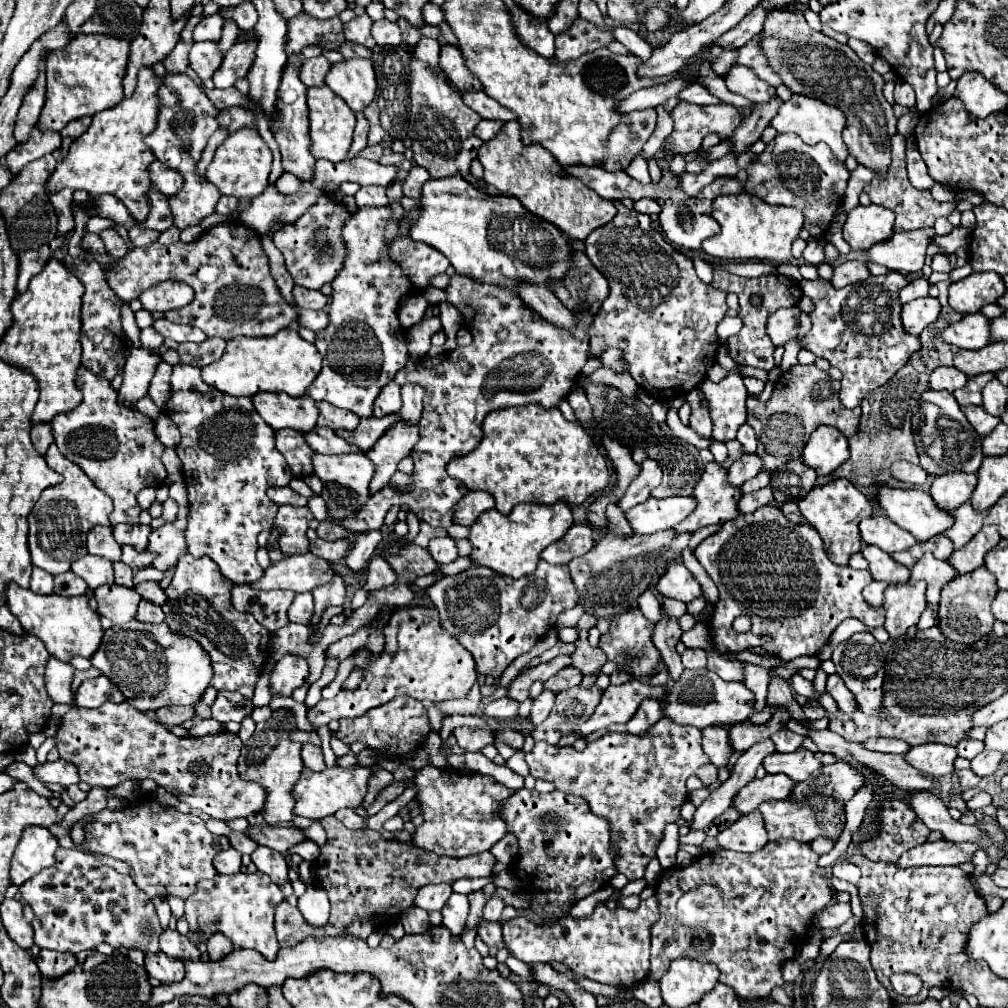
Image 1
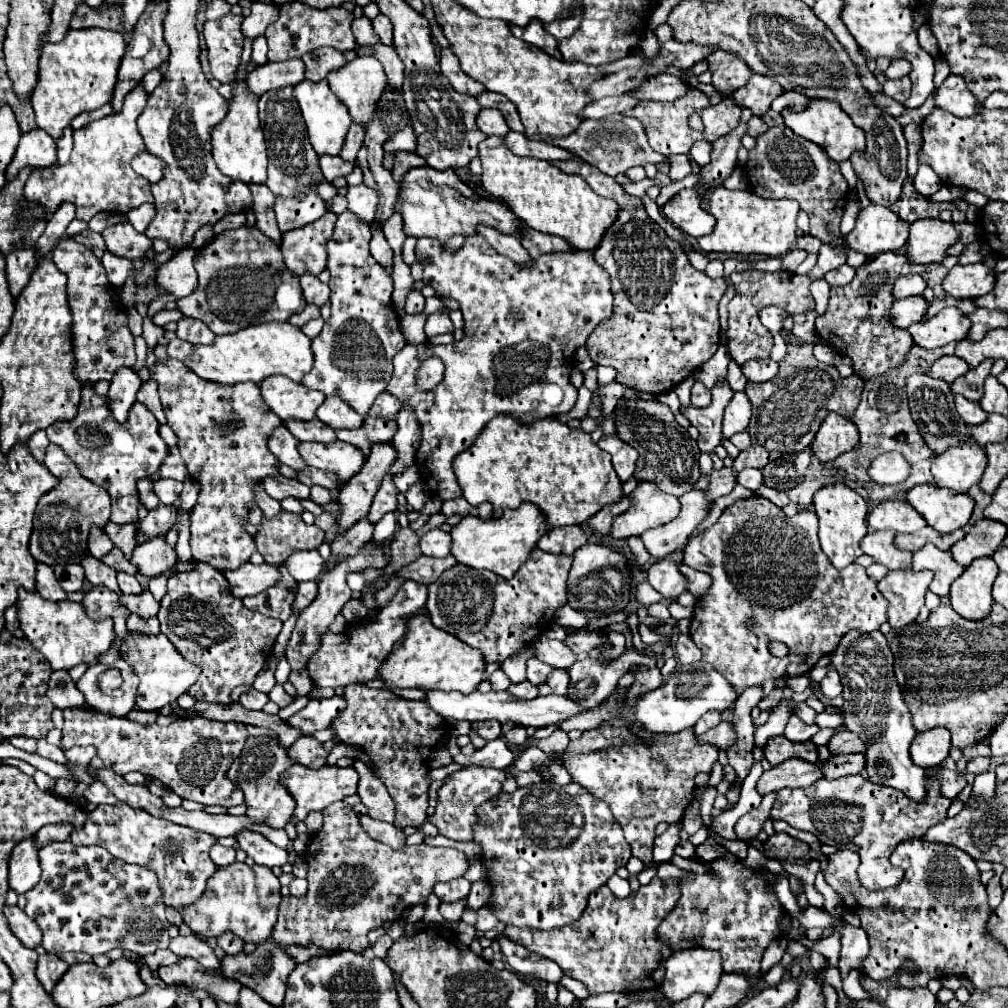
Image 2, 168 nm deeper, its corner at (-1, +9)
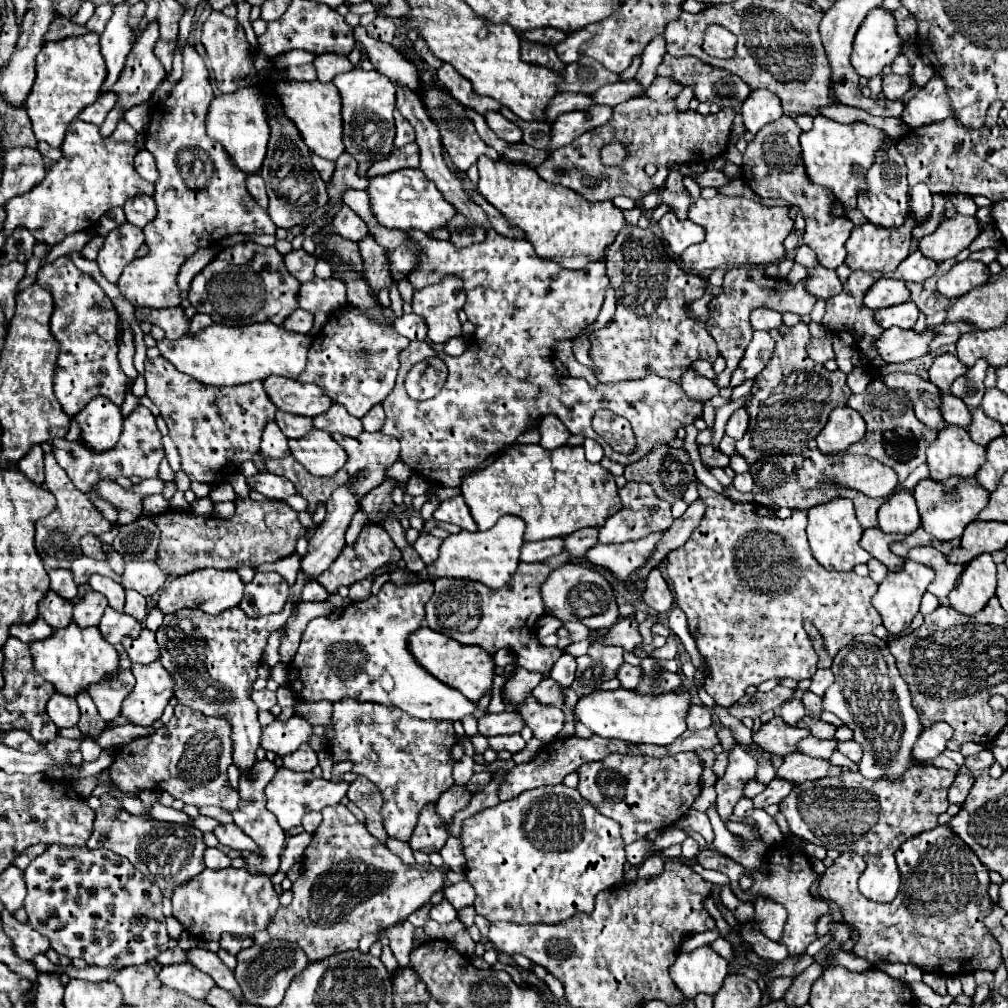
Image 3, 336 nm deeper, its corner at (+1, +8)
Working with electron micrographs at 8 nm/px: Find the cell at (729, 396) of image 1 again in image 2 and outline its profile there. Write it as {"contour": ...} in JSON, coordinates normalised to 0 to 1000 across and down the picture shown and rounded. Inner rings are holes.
{"contour":[[[730,388],[718,408],[718,422],[716,422],[718,434],[726,434],[728,430],[738,428],[744,420],[744,414],[746,414],[746,402],[740,390]]]}

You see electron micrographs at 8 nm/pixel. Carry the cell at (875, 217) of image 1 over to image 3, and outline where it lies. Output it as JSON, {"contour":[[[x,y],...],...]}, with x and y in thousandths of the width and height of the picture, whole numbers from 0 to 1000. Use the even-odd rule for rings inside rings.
{"contour":[[[901,216],[899,224],[893,224],[889,228],[869,228],[869,224],[865,222],[857,222],[857,224],[849,224],[839,240],[839,264],[847,270],[847,268],[857,268],[857,270],[887,270],[891,266],[891,262],[901,256],[903,252],[903,242],[905,242],[905,226],[907,220],[905,216]]]}

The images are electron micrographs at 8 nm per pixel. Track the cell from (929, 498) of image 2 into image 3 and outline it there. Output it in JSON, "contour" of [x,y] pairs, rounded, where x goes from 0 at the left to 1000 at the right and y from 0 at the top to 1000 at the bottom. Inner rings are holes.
{"contour":[[[917,474],[907,484],[907,494],[911,498],[911,506],[915,512],[915,524],[927,534],[938,538],[952,534],[956,524],[970,516],[972,506],[978,504],[982,488],[976,486],[968,474],[938,474],[937,478],[929,478],[925,474]]]}

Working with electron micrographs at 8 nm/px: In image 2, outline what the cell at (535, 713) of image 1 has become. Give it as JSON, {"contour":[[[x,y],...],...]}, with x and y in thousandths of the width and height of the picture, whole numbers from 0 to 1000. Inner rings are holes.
{"contour":[[[550,664],[546,668],[546,672],[542,674],[542,680],[548,684],[550,689],[562,689],[562,682],[563,682],[563,668],[560,664]]]}

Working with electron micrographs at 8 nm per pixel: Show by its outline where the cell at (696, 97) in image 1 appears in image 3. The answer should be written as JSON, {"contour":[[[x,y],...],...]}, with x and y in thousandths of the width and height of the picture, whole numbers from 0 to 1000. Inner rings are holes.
{"contour":[[[625,79],[625,81],[609,81],[609,83],[603,83],[603,85],[597,85],[595,89],[591,89],[587,93],[587,101],[589,103],[595,103],[595,105],[613,105],[629,95],[635,93],[635,83]]]}

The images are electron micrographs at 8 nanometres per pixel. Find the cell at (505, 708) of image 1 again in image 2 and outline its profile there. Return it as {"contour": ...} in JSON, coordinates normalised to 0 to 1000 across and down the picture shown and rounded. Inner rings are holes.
{"contour":[[[526,676],[508,678],[504,682],[504,688],[508,688],[510,691],[516,691],[516,693],[530,693],[530,691],[534,691],[534,684],[530,680],[526,680]]]}

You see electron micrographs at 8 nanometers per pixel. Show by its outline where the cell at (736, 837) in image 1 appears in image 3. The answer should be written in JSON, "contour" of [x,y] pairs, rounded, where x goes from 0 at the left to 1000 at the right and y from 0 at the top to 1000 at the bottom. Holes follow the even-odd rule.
{"contour":[[[770,770],[770,772],[760,780],[760,784],[748,792],[748,798],[750,798],[750,802],[758,802],[758,800],[762,800],[762,798],[774,798],[774,796],[786,786],[786,782],[788,782],[786,776]]]}

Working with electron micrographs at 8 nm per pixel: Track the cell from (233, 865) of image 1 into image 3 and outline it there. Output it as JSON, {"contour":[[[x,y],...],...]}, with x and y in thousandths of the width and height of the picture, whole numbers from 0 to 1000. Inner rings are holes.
{"contour":[[[204,841],[202,843],[202,857],[208,863],[222,863],[228,859],[228,851],[220,847],[216,841]]]}

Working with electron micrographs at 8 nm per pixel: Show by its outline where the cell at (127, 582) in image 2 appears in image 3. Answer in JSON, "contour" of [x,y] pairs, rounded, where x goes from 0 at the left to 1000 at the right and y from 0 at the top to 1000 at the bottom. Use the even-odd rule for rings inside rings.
{"contour":[[[125,585],[123,607],[129,609],[131,613],[135,613],[139,619],[143,619],[145,611],[147,611],[147,597],[145,597],[145,593],[135,589],[135,587],[131,587],[131,585]]]}

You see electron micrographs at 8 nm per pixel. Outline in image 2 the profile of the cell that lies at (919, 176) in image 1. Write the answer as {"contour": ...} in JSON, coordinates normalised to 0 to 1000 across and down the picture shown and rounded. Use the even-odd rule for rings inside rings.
{"contour":[[[913,162],[911,172],[909,172],[909,176],[907,176],[907,186],[909,186],[911,191],[915,191],[917,195],[923,195],[923,193],[927,193],[929,189],[933,189],[935,180],[931,180],[931,174],[923,168],[923,164]]]}

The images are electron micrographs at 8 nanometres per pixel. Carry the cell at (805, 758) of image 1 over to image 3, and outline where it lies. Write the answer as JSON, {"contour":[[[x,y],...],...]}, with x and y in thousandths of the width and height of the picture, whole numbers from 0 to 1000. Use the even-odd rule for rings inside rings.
{"contour":[[[768,710],[764,716],[756,718],[752,726],[746,728],[748,736],[768,750],[780,750],[784,746],[790,746],[790,736],[798,730],[802,730],[802,724],[782,720],[774,710]]]}

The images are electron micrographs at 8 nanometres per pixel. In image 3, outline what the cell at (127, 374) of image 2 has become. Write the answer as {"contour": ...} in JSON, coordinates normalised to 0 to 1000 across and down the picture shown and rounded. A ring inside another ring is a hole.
{"contour":[[[93,395],[79,411],[73,413],[73,417],[81,427],[79,438],[93,448],[113,444],[121,429],[119,405],[111,403],[105,395]]]}

